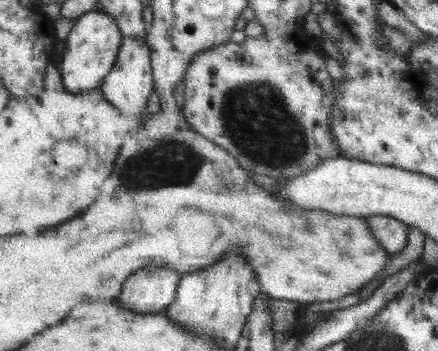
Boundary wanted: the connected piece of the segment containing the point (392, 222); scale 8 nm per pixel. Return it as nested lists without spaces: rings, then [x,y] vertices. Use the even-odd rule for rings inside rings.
[[[386,215],[363,216],[364,222],[370,228],[374,238],[391,256],[398,255],[407,245],[407,223]]]

